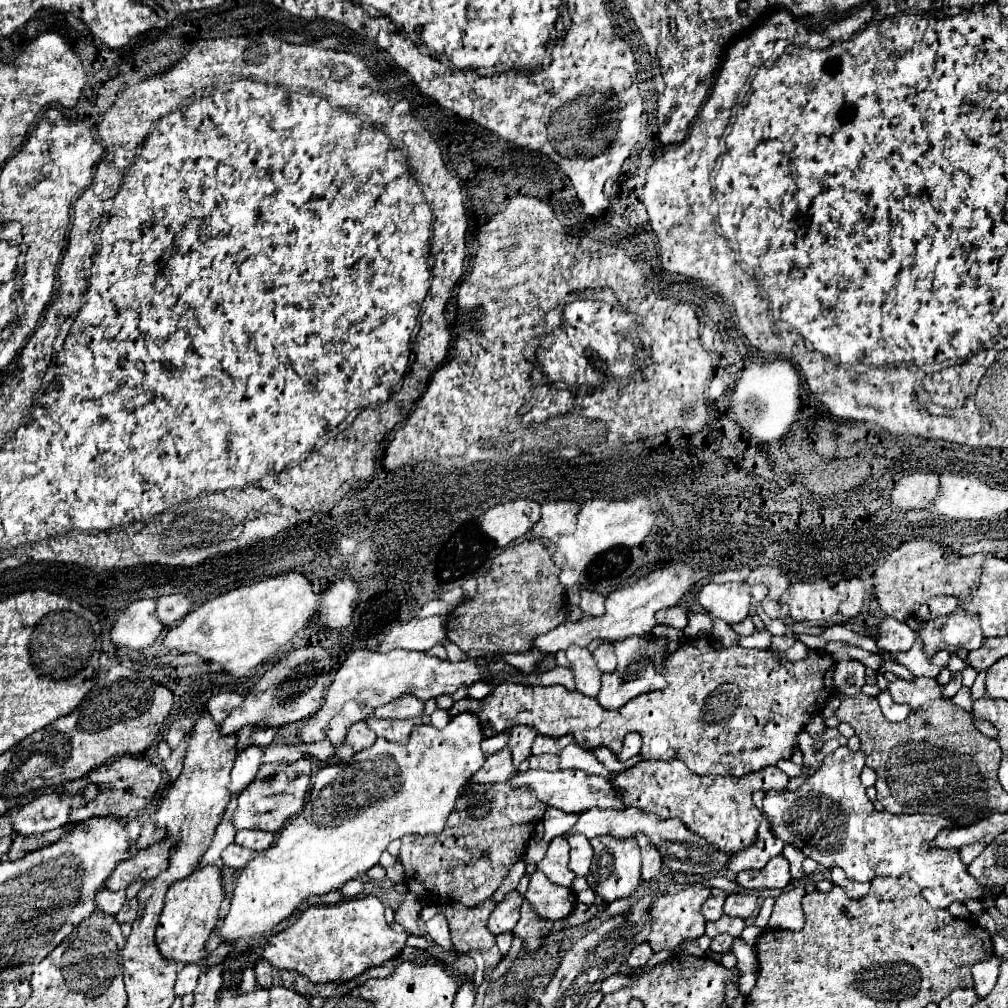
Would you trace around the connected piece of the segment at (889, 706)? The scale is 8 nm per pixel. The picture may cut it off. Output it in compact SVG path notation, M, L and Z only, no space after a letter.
M887 690L879 692L877 700L879 700L879 706L881 706L883 716L885 716L889 722L903 722L903 720L907 718L907 714L909 714L909 706L895 704L895 702L893 702L893 698L889 696L889 692L887 692Z

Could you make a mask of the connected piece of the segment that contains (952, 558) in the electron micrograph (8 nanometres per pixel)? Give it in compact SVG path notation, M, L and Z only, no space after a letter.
M929 540L905 542L891 552L889 560L883 566L873 572L875 600L887 616L893 616L899 622L907 622L911 618L917 618L917 612L929 598L973 596L979 586L979 572L983 560L985 554L975 554L967 558L955 556L949 548L931 544Z

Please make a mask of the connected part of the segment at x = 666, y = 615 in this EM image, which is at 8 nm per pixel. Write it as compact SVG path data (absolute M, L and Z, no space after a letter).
M671 606L657 612L657 622L663 626L671 626L677 630L683 630L687 626L687 608L683 606Z

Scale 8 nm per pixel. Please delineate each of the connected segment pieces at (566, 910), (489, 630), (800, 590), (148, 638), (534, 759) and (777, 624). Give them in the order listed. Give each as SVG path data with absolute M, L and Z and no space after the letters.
M541 872L531 874L525 898L533 904L535 912L547 920L567 918L577 904L577 896L571 888L551 884L547 878L541 876Z
M523 540L503 550L495 556L493 568L489 574L477 578L477 594L471 600L461 602L447 616L447 638L455 642L463 652L481 650L481 652L529 652L537 636L553 630L565 620L565 600L563 586L557 582L559 570L555 568L551 554L539 540Z
M797 582L781 596L781 602L789 606L789 618L793 622L817 626L837 614L843 596L837 594L829 582Z
M137 600L113 622L109 638L117 648L143 650L163 632L163 624L155 616L155 600Z
M543 754L543 756L529 756L527 758L529 760L529 768L539 768L539 770L559 770L559 766L557 766L557 758L553 756L553 754Z
M761 608L757 610L759 612L759 616L761 616L761 620L765 622L765 628L773 634L773 636L785 636L785 632L787 632L787 626L783 624L783 620L771 620Z

